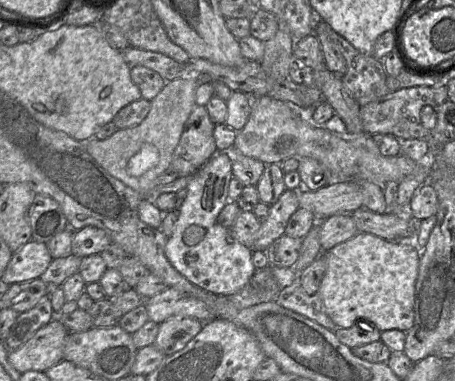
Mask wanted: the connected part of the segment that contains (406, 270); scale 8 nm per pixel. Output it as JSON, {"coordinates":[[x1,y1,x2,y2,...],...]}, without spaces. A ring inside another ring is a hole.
{"coordinates":[[358,232,325,251,327,268,317,292,325,313,337,328,350,328,364,320,381,332,392,329,407,332,414,323,415,285,421,250,411,241,388,241,371,233]]}

